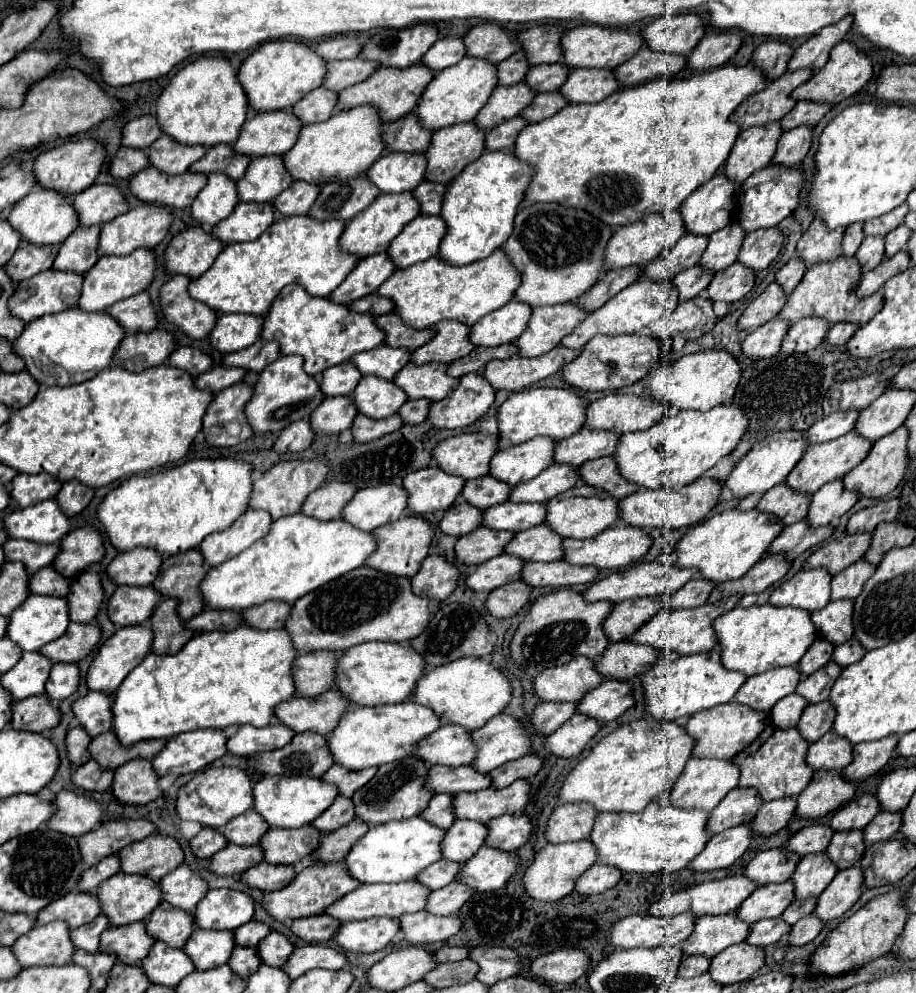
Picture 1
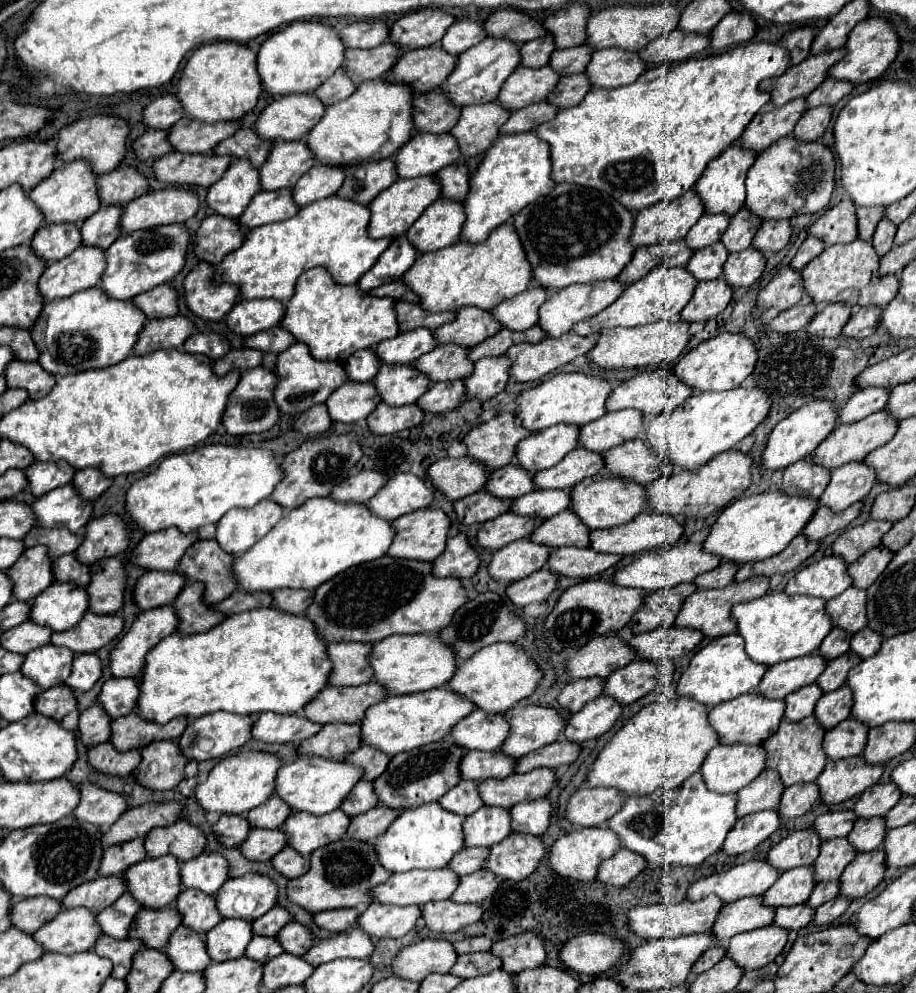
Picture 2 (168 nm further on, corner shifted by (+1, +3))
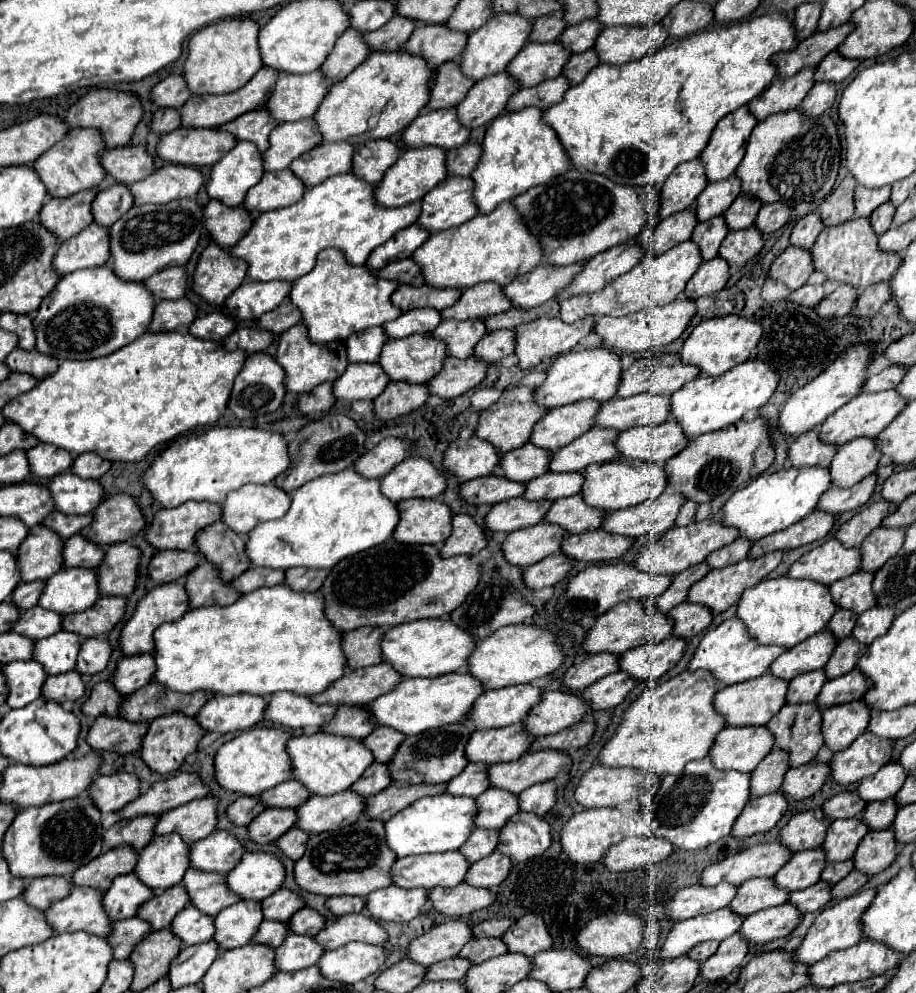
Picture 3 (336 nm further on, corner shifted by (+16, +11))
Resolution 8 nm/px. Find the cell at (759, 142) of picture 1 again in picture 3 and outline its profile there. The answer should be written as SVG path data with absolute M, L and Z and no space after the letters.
M804 68L792 78L774 78L772 84L750 102L750 112L764 120L770 114L794 110L802 104L808 90L814 86L814 68Z

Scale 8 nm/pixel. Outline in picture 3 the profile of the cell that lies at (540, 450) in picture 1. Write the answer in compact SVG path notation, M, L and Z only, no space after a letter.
M580 400L562 408L550 410L532 432L532 444L546 448L550 452L560 450L570 444L574 438L582 436L594 426L594 418L602 402L598 400Z

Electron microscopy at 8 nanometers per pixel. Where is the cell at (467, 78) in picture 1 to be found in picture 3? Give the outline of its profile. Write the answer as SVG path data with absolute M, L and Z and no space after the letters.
M494 14L482 28L474 30L468 38L468 44L460 56L460 68L468 78L474 78L476 82L504 72L508 68L508 64L514 60L514 56L522 50L522 46L528 42L528 36L532 32L532 20L524 18L522 14Z

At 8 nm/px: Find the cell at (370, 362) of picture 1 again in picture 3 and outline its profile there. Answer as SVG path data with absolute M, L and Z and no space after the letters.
M414 308L404 312L400 318L384 324L388 338L406 338L416 332L432 332L442 322L440 310L434 308Z

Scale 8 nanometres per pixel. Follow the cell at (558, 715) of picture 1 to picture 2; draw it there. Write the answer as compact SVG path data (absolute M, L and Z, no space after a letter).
M575 680L567 686L557 696L557 702L561 710L575 714L579 712L587 702L599 696L599 690L603 690L603 680Z

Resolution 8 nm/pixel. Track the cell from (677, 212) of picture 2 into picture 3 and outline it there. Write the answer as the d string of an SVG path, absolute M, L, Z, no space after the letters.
M700 158L680 164L662 186L660 218L666 218L674 212L680 212L692 206L698 194L706 188L706 184L708 184L708 178Z

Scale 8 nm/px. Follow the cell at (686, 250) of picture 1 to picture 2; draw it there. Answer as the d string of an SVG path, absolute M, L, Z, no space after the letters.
M703 214L699 218L699 222L687 232L685 236L685 244L697 252L703 246L711 246L713 242L717 242L723 236L723 230L727 228L729 218L727 216L711 216L711 214Z

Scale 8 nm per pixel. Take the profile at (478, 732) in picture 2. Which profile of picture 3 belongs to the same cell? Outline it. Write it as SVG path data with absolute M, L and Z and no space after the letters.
M516 684L498 690L486 690L474 704L466 724L478 730L502 728L522 722L540 702L542 688L532 684Z

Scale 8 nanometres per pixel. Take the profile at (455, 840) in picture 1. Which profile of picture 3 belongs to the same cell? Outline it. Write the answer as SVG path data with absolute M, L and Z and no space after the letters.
M488 788L484 794L478 796L476 826L500 830L518 812L520 812L518 794L502 788Z

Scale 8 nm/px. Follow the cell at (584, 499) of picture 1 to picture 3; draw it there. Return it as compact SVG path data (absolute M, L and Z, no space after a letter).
M612 460L612 462L604 462L604 464L592 464L584 470L586 482L584 482L584 490L582 496L590 506L614 512L620 508L630 508L634 504L640 504L644 500L656 500L668 484L668 474L662 466L658 464L650 464L650 462L640 462L640 460Z

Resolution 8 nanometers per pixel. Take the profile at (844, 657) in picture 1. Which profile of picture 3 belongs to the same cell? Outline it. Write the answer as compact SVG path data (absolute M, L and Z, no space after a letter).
M884 606L884 608L872 608L872 610L866 610L864 614L860 614L854 630L852 630L852 636L858 640L858 642L864 642L864 644L870 644L874 642L878 636L886 634L896 618L896 610L890 608L890 606Z

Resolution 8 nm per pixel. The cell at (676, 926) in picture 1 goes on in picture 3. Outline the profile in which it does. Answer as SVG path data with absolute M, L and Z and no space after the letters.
M720 882L718 886L712 886L712 888L706 888L700 884L680 888L676 892L676 898L666 902L664 910L676 922L688 920L688 918L708 914L708 912L728 906L732 902L732 898L736 896L736 890L738 890L738 886L734 886L730 882Z

